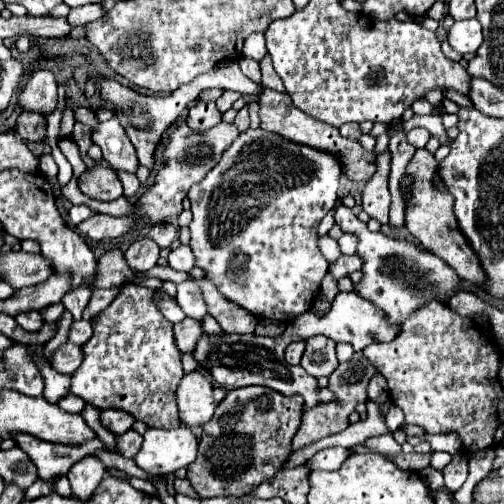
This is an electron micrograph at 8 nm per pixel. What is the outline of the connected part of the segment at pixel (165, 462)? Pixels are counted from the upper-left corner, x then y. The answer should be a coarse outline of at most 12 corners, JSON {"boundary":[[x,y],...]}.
{"boundary":[[186,426],[148,428],[134,462],[166,476],[196,460]]}

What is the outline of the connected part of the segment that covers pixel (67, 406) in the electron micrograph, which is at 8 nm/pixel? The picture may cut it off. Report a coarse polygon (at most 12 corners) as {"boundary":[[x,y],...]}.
{"boundary":[[68,394],[58,402],[66,412],[82,414],[86,402],[80,396]]}

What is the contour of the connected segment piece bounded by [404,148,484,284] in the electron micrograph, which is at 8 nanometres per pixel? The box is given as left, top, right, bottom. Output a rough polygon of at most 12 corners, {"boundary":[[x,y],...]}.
{"boundary":[[416,150],[406,228],[462,278],[484,278],[458,232],[454,198],[434,186],[438,162]]}

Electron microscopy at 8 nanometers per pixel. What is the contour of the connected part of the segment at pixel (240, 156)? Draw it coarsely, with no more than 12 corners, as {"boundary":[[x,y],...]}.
{"boundary":[[262,128],[188,192],[204,278],[308,312],[340,162]]}

